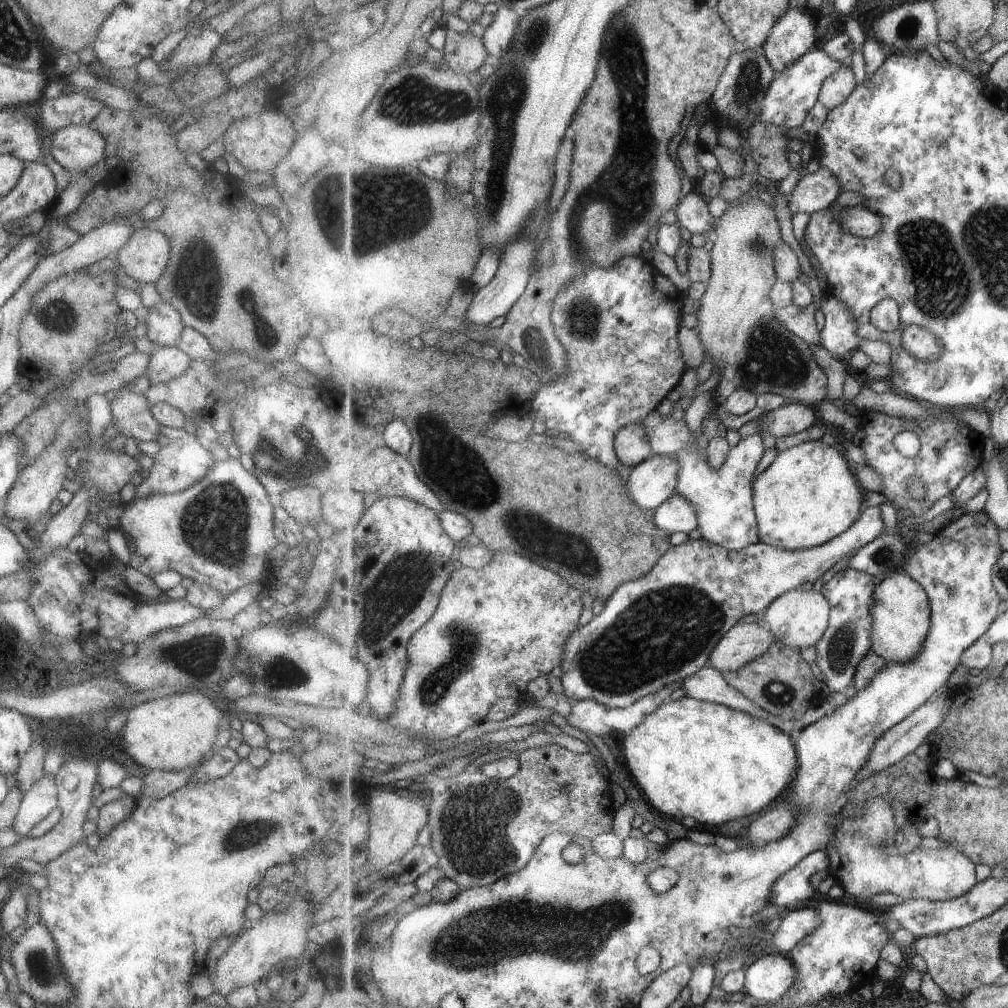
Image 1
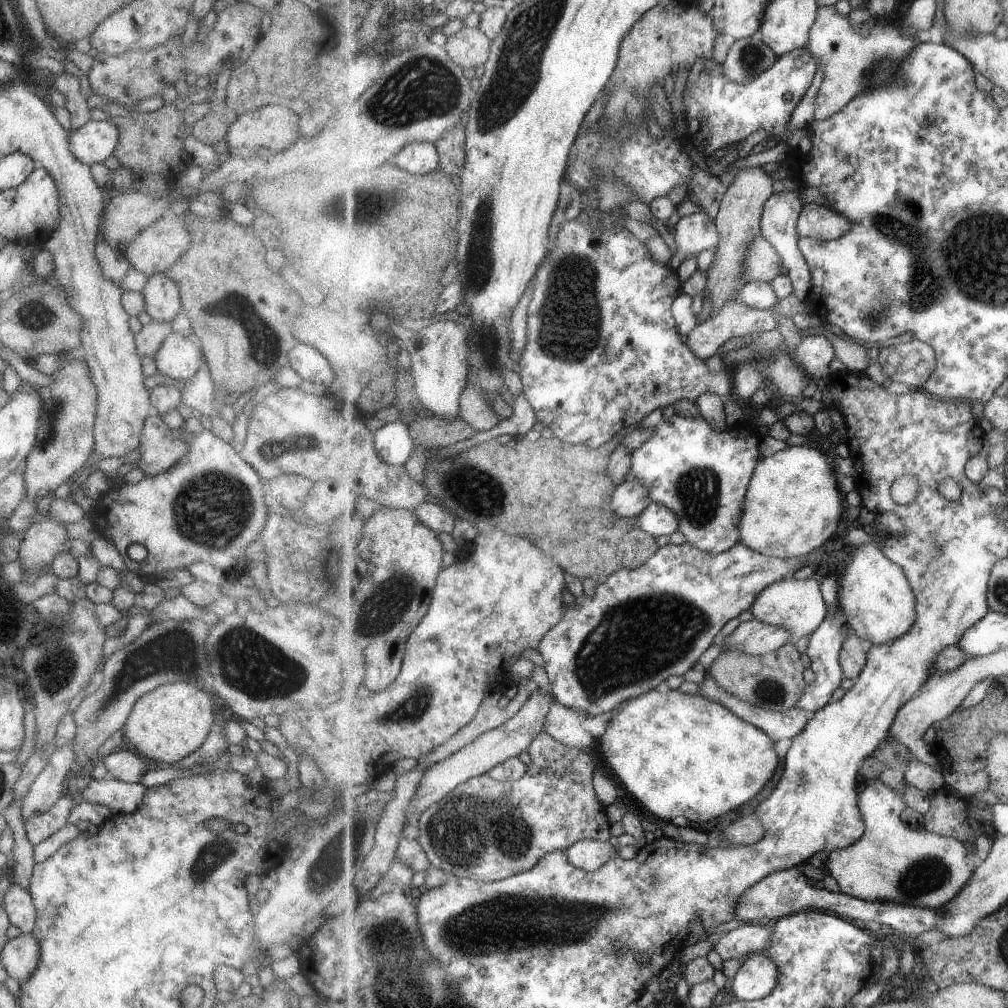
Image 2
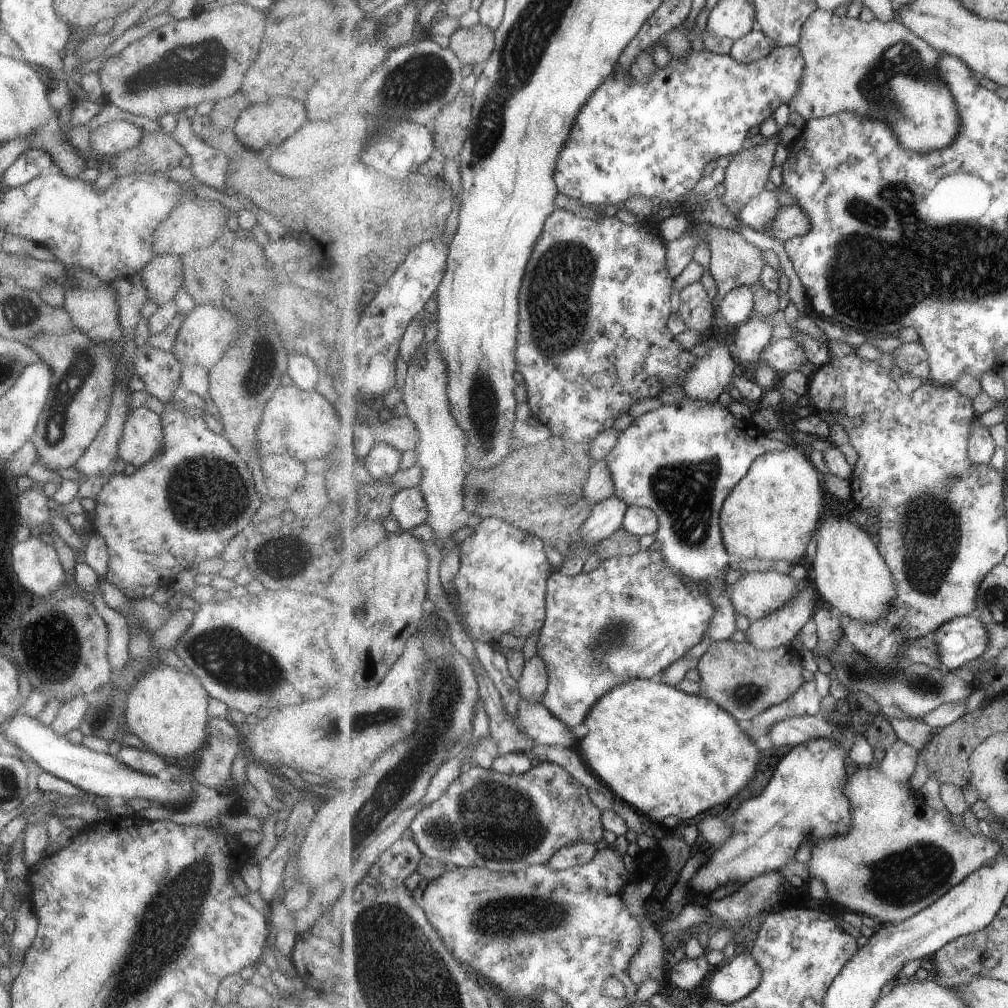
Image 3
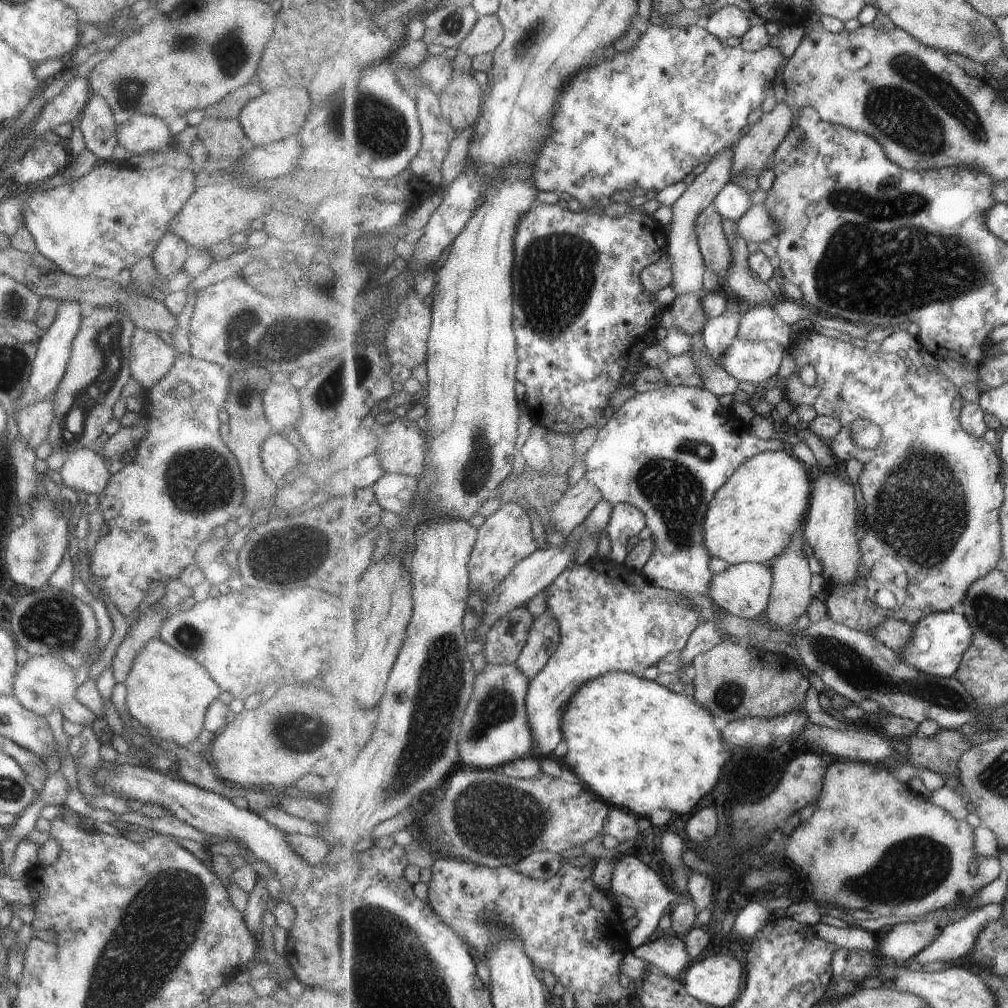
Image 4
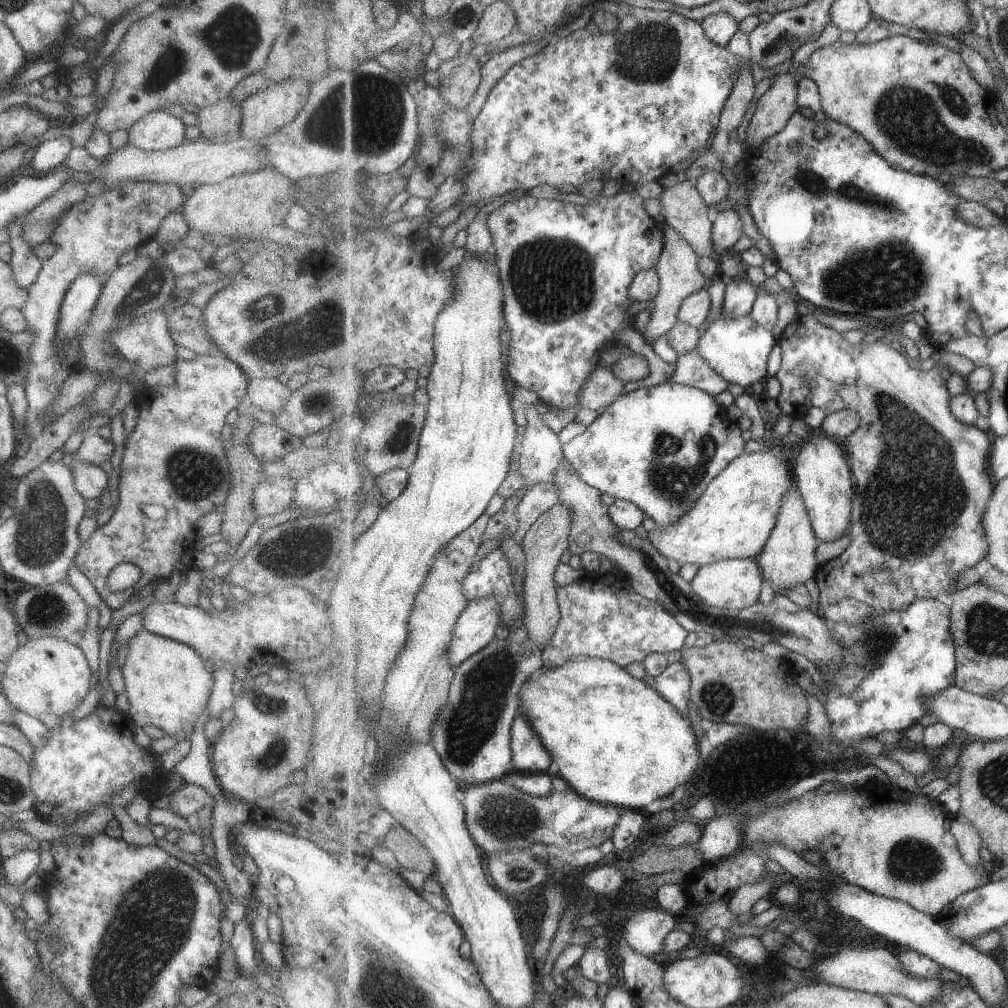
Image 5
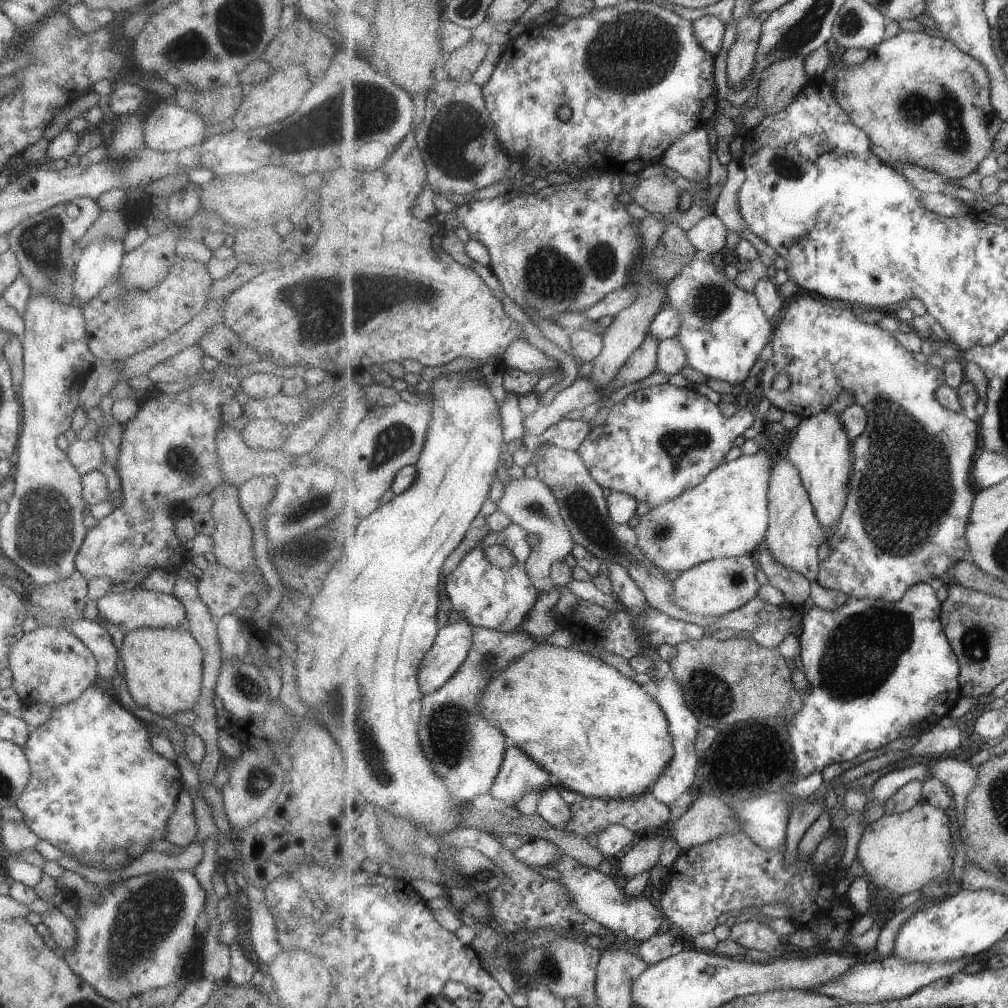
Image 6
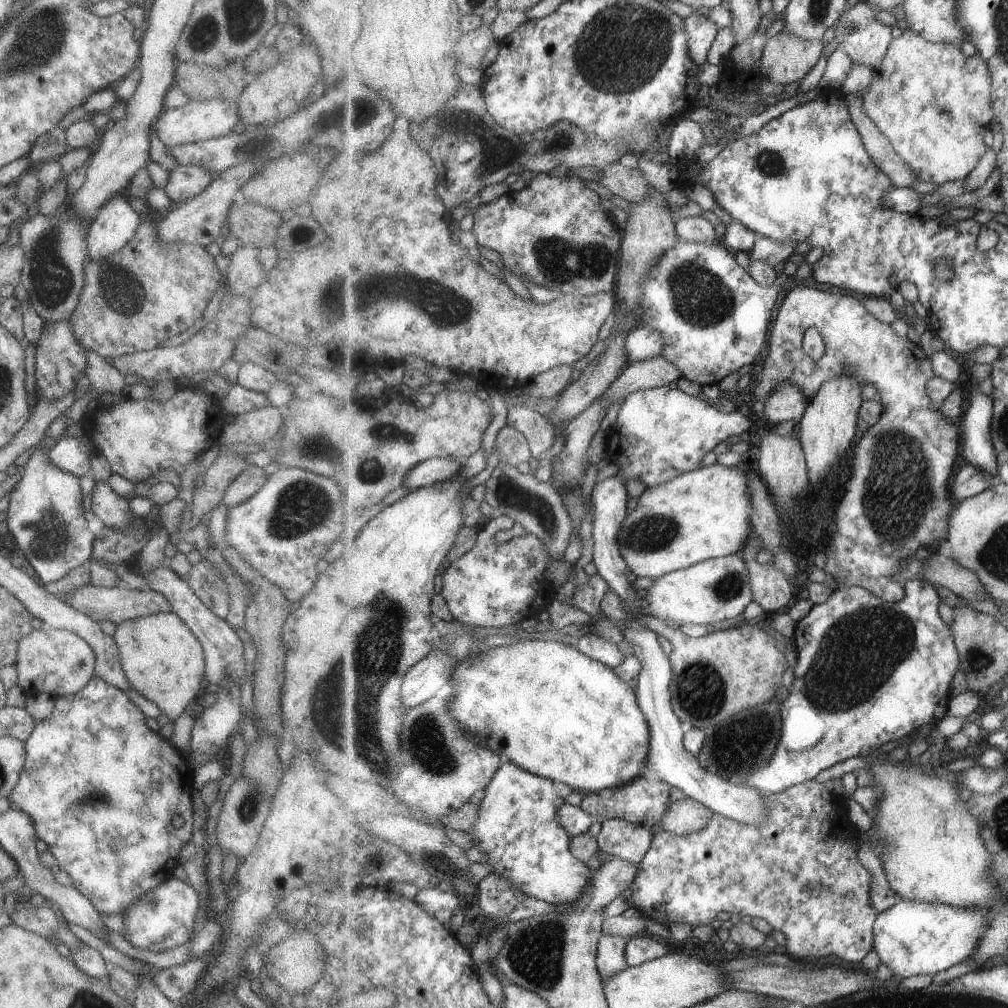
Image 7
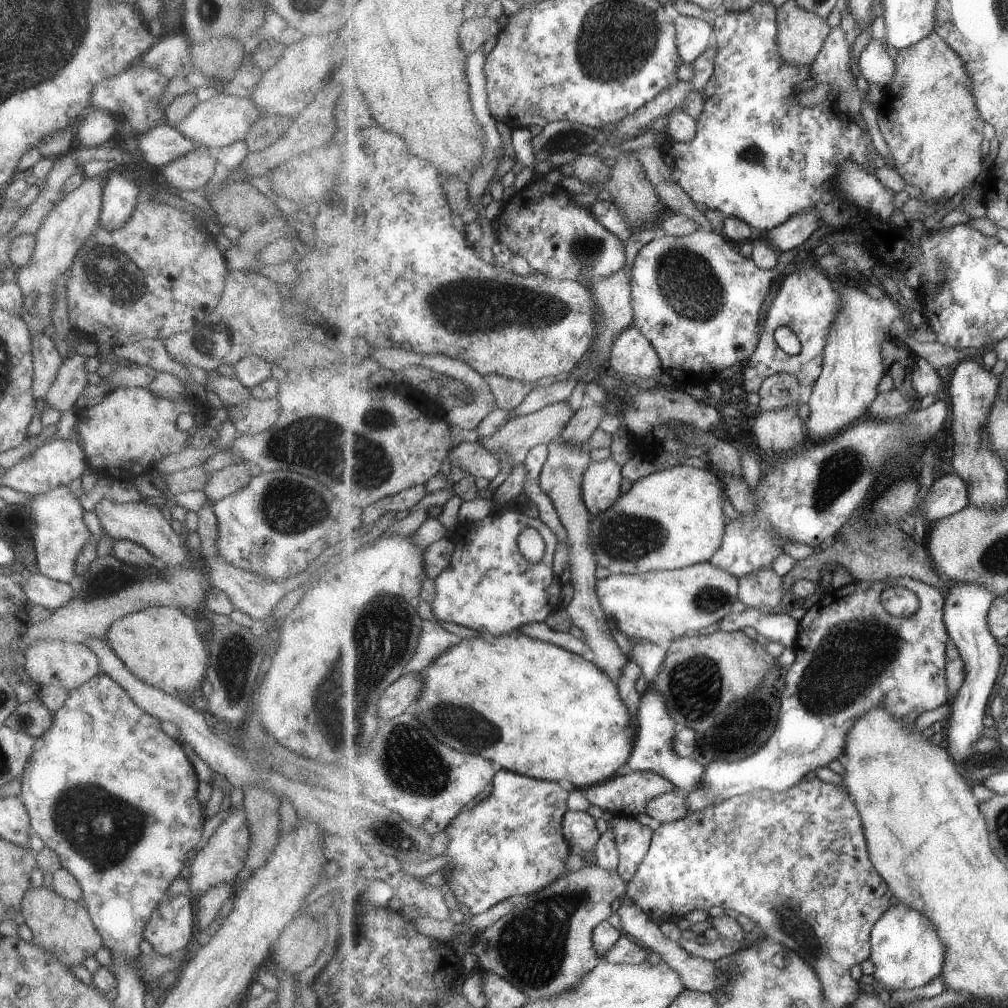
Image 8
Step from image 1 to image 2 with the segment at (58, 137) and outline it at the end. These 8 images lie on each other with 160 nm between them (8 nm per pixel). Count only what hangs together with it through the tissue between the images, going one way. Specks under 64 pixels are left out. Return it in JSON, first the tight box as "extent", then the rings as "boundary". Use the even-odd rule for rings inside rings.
{"extent":[67,119,118,165],"boundary":[[[89,119],[79,128],[69,130],[67,144],[69,152],[83,164],[96,165],[112,155],[117,142],[118,130],[107,119]]]}

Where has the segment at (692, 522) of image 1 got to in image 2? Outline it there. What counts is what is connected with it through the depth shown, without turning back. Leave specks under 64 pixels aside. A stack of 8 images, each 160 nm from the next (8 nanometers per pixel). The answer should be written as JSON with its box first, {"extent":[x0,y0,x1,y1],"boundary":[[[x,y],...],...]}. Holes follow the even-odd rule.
{"extent":[638,503,681,536],"boundary":[[[651,503],[638,517],[640,527],[655,536],[671,536],[680,530],[681,519],[679,515],[668,506]]]}

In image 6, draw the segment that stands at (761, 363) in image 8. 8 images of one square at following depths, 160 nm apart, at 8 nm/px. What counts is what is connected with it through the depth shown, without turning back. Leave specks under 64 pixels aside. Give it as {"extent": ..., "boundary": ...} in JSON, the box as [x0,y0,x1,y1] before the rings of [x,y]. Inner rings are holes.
{"extent":[758,296,981,602],"boundary":[[[802,296],[792,302],[781,315],[781,323],[776,329],[776,333],[771,341],[773,348],[772,357],[768,360],[768,365],[762,370],[758,377],[758,387],[761,390],[762,399],[766,399],[775,408],[784,412],[793,412],[805,419],[815,414],[819,414],[826,410],[839,400],[839,396],[843,392],[853,394],[855,405],[861,404],[867,412],[869,412],[869,424],[867,429],[859,438],[852,441],[853,453],[853,469],[852,478],[849,480],[849,497],[847,506],[841,514],[839,524],[833,536],[829,538],[830,554],[825,560],[820,562],[820,574],[817,581],[821,586],[830,590],[837,590],[844,593],[848,597],[854,598],[873,598],[874,600],[885,600],[888,602],[898,602],[905,597],[907,590],[918,583],[932,584],[933,578],[943,578],[959,560],[968,557],[969,540],[965,536],[969,520],[971,520],[971,510],[973,510],[973,502],[977,496],[977,490],[973,486],[971,480],[971,468],[975,463],[975,454],[981,449],[980,442],[980,426],[978,421],[969,419],[967,415],[959,412],[952,412],[943,406],[937,400],[937,390],[941,389],[945,382],[945,372],[941,368],[927,366],[927,364],[919,364],[913,356],[913,352],[907,351],[899,343],[899,340],[887,330],[883,330],[878,324],[870,324],[863,322],[861,318],[855,318],[855,314],[851,310],[845,308],[833,308],[831,304],[827,304],[827,300],[821,298],[811,298],[811,296]],[[785,374],[790,380],[790,387],[785,391],[779,392],[775,390],[771,384],[773,380]]]}

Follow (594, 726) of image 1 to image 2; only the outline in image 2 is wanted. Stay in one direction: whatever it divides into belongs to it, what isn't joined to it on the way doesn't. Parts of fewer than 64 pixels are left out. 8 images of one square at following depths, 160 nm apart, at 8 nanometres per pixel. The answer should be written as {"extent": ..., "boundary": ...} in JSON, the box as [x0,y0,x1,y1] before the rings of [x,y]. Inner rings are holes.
{"extent":[544,703,596,750],"boundary":[[[553,703],[544,730],[567,746],[587,750],[595,744],[596,738],[583,726],[583,720],[589,717],[591,716],[588,712],[565,706],[563,703]]]}

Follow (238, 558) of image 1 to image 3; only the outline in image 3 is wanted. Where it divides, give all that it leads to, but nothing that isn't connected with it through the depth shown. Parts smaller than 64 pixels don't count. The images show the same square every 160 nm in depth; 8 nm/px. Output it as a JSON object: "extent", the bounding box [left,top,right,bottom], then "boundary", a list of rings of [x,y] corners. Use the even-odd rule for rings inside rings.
{"extent":[91,400,263,599],"boundary":[[[173,400],[168,403],[163,403],[163,411],[160,416],[162,426],[162,449],[146,463],[137,467],[135,473],[126,476],[123,473],[116,473],[111,476],[107,482],[101,486],[101,490],[94,499],[95,509],[91,514],[92,529],[97,533],[107,549],[107,572],[103,578],[116,586],[128,599],[145,599],[150,598],[160,586],[170,589],[177,573],[189,569],[192,564],[197,564],[199,561],[209,558],[221,558],[223,546],[235,534],[241,533],[243,527],[257,514],[257,508],[261,504],[263,498],[259,496],[253,488],[253,479],[251,477],[250,468],[245,466],[245,459],[237,452],[231,443],[223,435],[213,433],[213,431],[205,427],[202,418],[189,419],[185,416],[187,407],[182,403],[176,403]]]}

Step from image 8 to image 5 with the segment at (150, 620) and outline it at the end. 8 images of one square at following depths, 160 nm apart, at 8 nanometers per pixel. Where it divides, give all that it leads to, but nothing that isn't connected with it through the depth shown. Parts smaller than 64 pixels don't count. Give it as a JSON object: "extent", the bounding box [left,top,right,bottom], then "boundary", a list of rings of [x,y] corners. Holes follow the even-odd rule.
{"extent":[120,631,213,742],"boundary":[[[146,631],[137,632],[127,643],[127,653],[120,669],[125,685],[124,694],[127,697],[127,704],[129,704],[127,714],[134,727],[149,724],[157,726],[159,730],[163,730],[167,734],[167,737],[176,738],[179,742],[189,739],[189,734],[192,734],[193,726],[195,726],[201,710],[205,708],[213,689],[212,674],[207,672],[201,656],[187,644]]]}

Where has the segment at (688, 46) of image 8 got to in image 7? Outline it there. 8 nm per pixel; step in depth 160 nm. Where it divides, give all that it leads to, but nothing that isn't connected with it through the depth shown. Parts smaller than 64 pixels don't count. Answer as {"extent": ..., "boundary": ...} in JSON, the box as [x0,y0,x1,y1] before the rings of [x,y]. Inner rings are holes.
{"extent":[685,12,720,65],"boundary":[[[698,12],[685,19],[686,30],[689,38],[689,51],[692,52],[693,61],[698,65],[707,63],[707,54],[717,38],[720,27],[706,16]]]}

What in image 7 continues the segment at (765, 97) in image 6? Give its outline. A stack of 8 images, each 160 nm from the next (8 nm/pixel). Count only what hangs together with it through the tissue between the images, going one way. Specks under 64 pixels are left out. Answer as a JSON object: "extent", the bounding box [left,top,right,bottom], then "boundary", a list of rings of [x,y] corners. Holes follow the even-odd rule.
{"extent":[760,32,823,87],"boundary":[[[779,32],[767,40],[760,58],[761,78],[783,87],[800,82],[821,60],[823,44]]]}

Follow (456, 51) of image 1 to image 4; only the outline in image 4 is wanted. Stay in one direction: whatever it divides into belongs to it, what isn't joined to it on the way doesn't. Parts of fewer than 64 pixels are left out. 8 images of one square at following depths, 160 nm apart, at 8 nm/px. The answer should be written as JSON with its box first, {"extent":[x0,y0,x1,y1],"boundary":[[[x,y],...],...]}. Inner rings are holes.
{"extent":[457,15,505,58],"boundary":[[[498,15],[480,16],[471,34],[457,50],[470,58],[480,54],[493,56],[504,38],[505,28]]]}

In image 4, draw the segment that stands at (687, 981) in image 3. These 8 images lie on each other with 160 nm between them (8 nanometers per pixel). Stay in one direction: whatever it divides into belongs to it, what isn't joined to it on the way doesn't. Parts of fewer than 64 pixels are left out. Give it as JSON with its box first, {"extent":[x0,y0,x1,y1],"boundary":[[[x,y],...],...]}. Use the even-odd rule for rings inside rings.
{"extent":[632,932,694,980],"boundary":[[[672,932],[632,951],[639,960],[645,960],[650,965],[663,970],[667,976],[679,980],[681,974],[687,972],[689,966],[694,962],[689,956],[685,942]]]}

